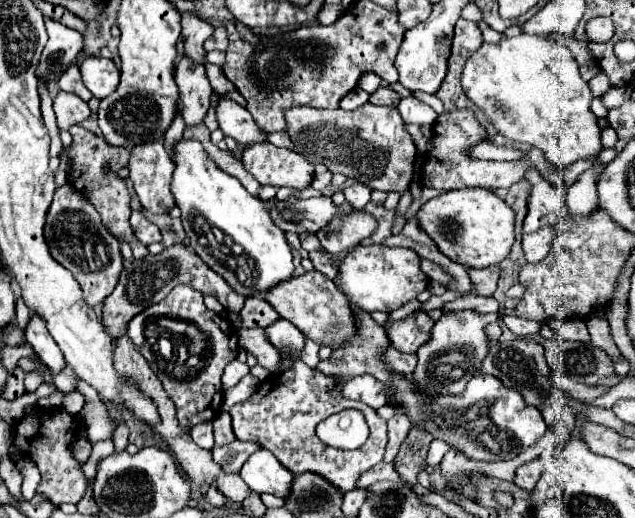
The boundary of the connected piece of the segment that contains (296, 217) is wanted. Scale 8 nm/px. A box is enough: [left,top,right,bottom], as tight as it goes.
[264,196,350,232]

